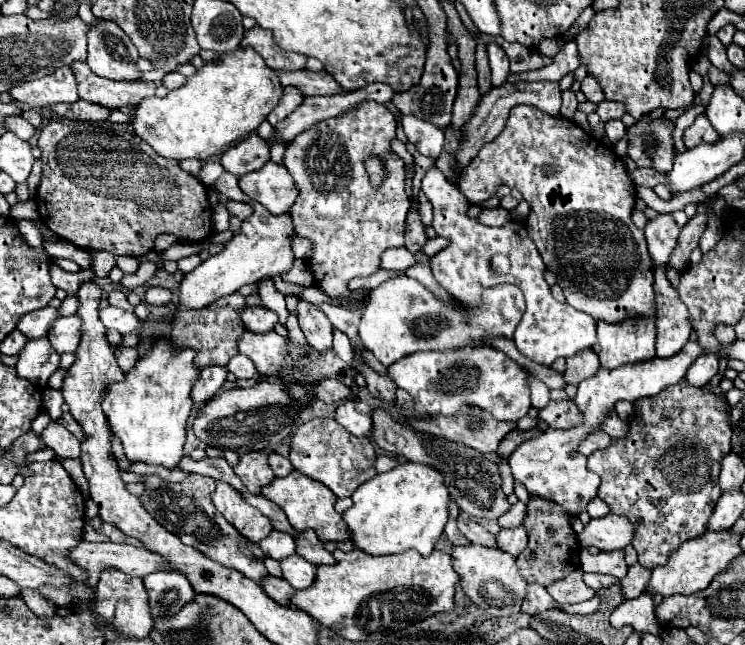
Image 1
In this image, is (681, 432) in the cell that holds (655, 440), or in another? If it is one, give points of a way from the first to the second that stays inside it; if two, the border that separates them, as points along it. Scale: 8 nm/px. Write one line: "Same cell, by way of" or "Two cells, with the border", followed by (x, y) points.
Same cell, by way of (668, 444)

